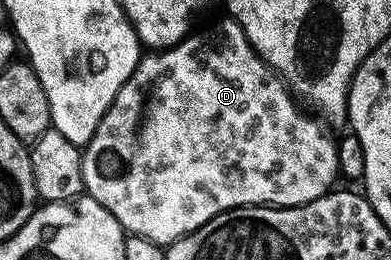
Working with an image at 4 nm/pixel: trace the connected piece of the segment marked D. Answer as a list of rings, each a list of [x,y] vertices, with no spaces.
[[[229,16],[223,18],[222,26],[202,30],[199,34],[191,32],[177,46],[147,53],[150,54],[147,58],[146,55],[139,57],[138,67],[114,97],[114,103],[100,120],[96,132],[90,135],[90,141],[85,143],[82,150],[82,185],[85,193],[95,198],[122,225],[127,235],[169,244],[208,224],[208,220],[217,214],[235,210],[237,206],[303,206],[331,193],[334,178],[339,177],[337,141],[326,135],[325,128],[316,119],[298,110],[297,104],[290,99],[291,91],[287,83],[255,52],[254,45],[247,40],[240,24]]]

